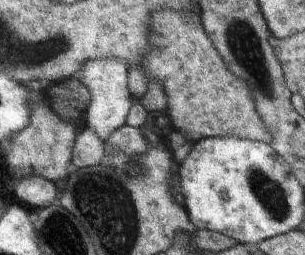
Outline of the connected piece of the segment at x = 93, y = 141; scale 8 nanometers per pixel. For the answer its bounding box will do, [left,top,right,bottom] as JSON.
[71,126,105,168]

